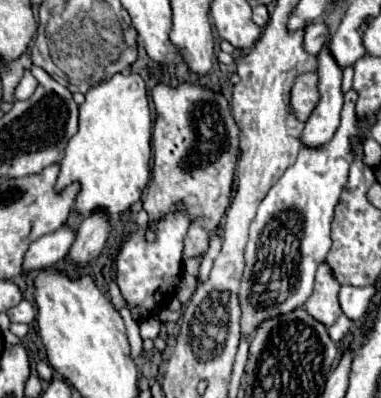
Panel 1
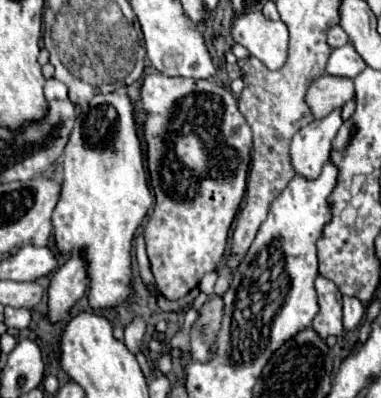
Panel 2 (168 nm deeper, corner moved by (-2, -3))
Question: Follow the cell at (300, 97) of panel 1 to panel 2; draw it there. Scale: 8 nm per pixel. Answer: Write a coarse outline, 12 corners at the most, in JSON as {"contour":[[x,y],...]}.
{"contour":[[322,75],[306,91],[314,119],[354,97],[346,77]]}

